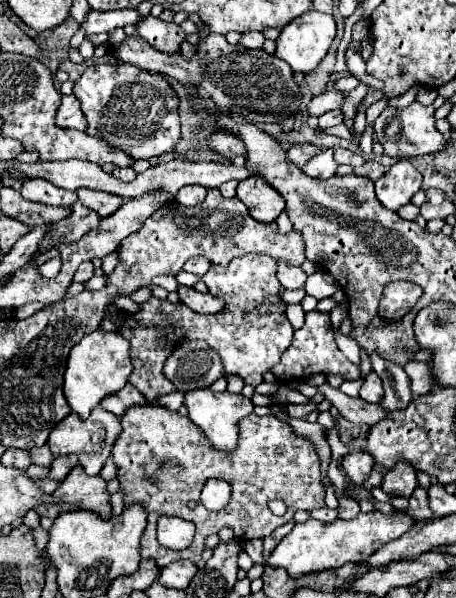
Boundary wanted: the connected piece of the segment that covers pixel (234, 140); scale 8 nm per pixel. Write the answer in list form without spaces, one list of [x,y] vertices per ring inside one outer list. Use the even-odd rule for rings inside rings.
[[[217,132],[211,136],[211,142],[209,142],[221,156],[225,158],[233,158],[233,156],[245,156],[247,150],[245,150],[245,144],[239,136],[235,134],[227,134],[227,132]]]

